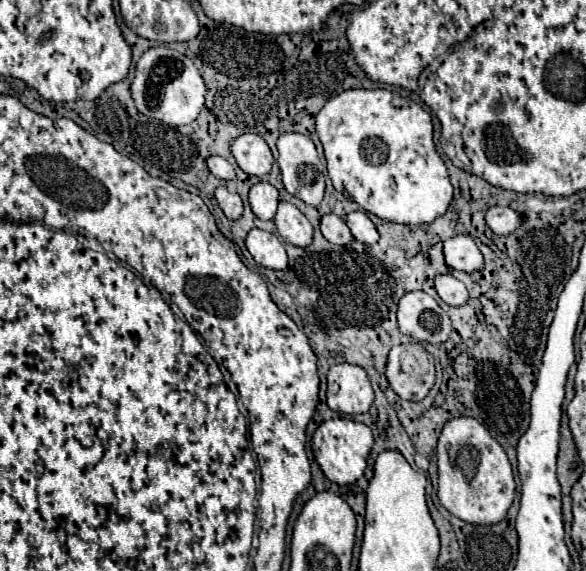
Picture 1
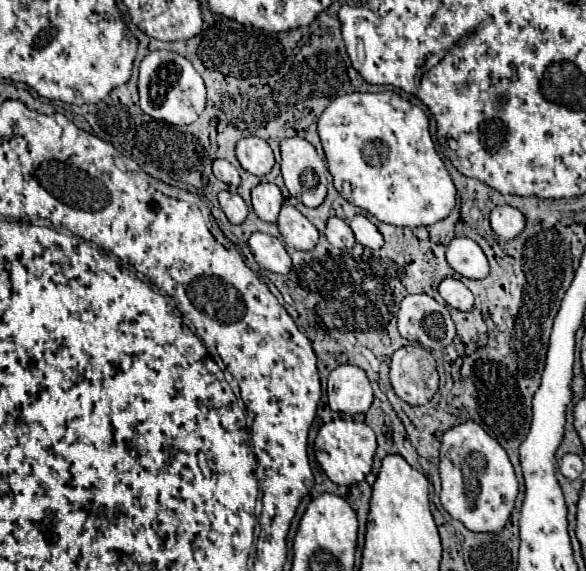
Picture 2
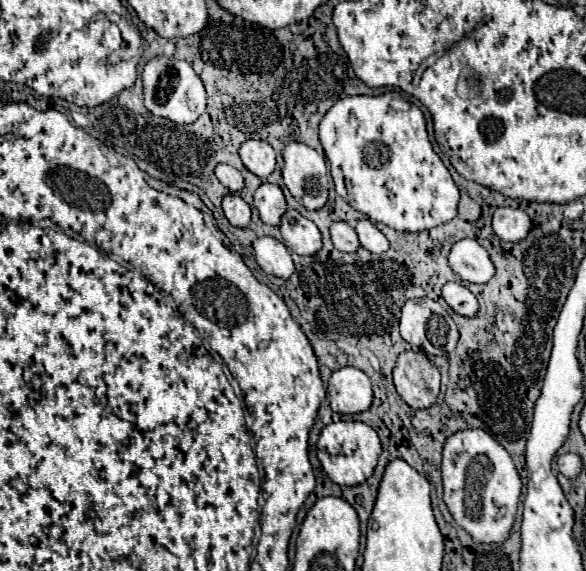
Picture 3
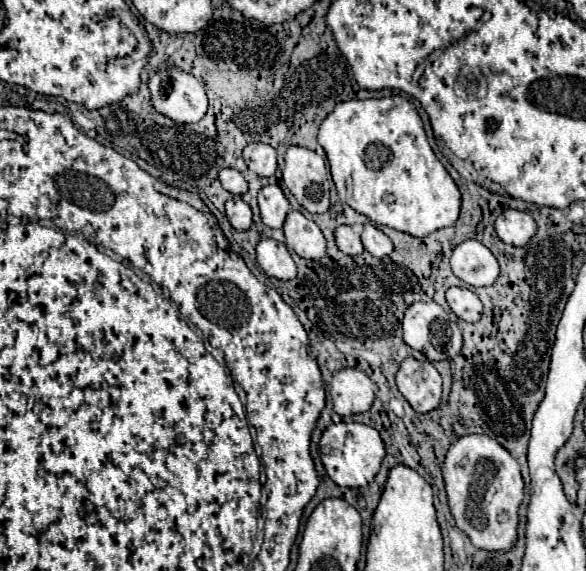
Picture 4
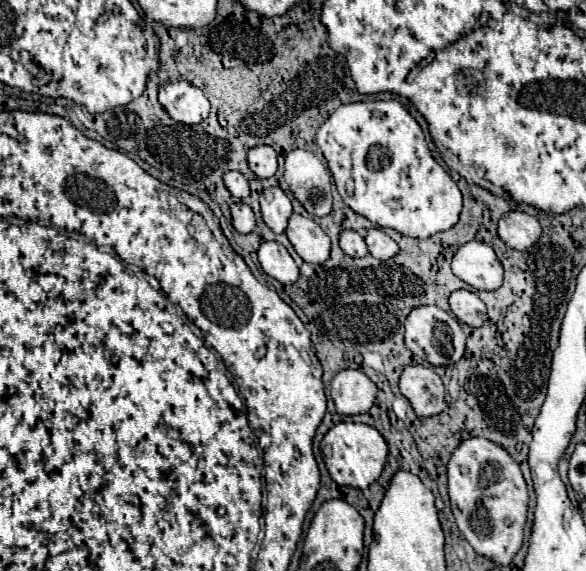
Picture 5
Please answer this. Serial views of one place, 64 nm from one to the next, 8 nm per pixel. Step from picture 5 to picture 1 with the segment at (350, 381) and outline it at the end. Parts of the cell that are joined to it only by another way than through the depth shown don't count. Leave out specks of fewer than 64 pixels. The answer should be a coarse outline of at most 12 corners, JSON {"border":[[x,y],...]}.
{"border":[[336,364],[328,406],[362,414],[374,402],[366,370]]}

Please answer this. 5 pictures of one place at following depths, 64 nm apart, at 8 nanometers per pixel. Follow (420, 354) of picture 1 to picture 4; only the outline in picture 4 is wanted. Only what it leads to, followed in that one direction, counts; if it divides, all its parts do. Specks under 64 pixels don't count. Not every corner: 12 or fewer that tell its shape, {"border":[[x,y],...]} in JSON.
{"border":[[406,358],[396,386],[410,406],[432,412],[442,378],[432,362]]}

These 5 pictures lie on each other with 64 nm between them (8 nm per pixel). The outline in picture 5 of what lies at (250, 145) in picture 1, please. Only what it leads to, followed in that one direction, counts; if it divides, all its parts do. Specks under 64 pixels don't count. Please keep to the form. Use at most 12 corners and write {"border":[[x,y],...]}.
{"border":[[268,146],[248,152],[248,164],[258,178],[276,174],[276,152]]}

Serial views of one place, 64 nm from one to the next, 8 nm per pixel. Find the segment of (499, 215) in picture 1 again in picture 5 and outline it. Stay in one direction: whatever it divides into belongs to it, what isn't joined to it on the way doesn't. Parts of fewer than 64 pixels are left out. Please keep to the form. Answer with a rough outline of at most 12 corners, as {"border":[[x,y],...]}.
{"border":[[518,210],[504,216],[498,236],[520,252],[542,234],[534,216]]}

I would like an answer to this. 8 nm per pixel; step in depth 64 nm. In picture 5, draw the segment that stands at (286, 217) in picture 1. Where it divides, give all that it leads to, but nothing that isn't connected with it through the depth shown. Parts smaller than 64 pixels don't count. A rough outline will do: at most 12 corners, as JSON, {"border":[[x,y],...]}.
{"border":[[294,214],[286,236],[304,262],[324,264],[330,238],[312,218]]}

